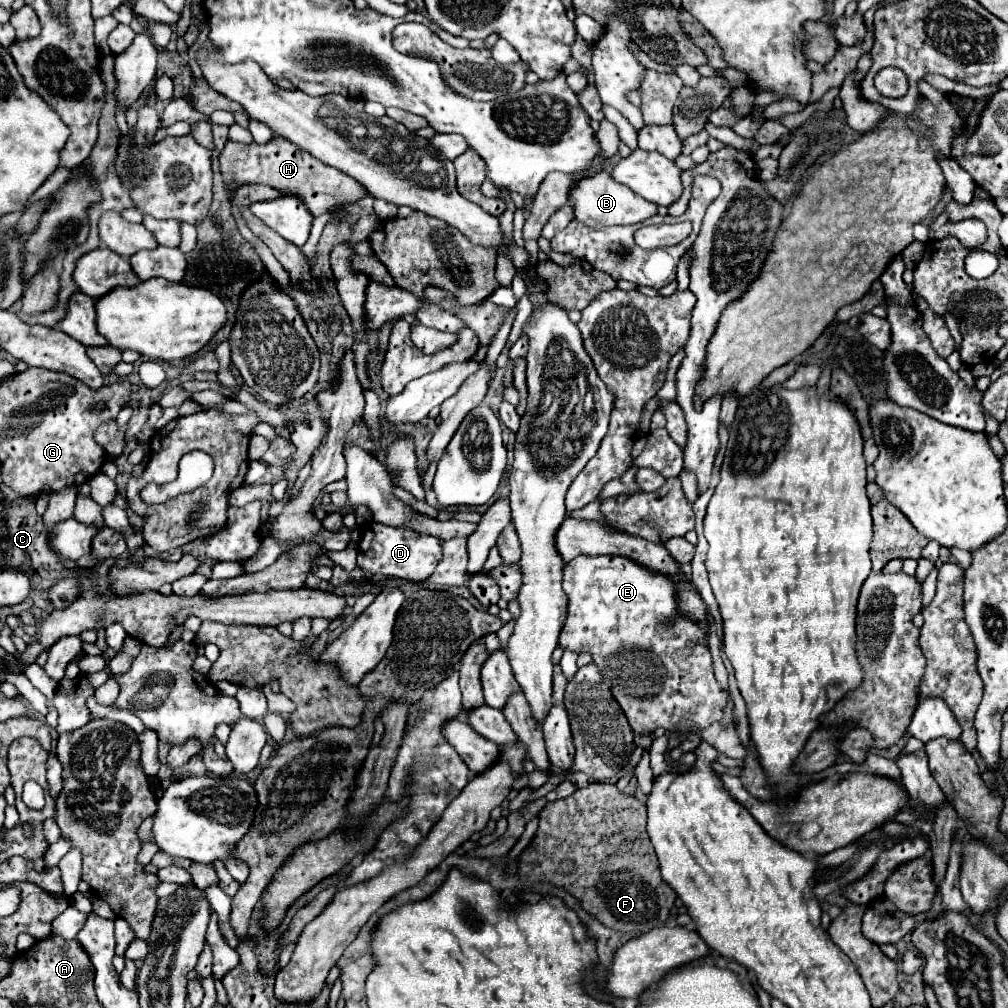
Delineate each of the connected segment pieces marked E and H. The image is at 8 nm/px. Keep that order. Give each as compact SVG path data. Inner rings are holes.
M577 556L563 568L563 590L569 598L569 612L559 644L563 650L593 654L633 732L651 734L655 728L697 732L721 754L729 758L745 756L745 748L733 726L733 702L729 702L727 690L719 686L713 672L705 626L691 622L691 618L679 612L677 584L671 576L649 570L623 556Z
M281 136L273 138L269 144L263 146L255 142L251 146L245 146L229 140L219 154L219 166L227 188L235 190L239 184L269 184L281 192L291 192L293 196L299 196L299 200L303 200L313 216L331 212L339 204L351 204L367 194L367 190L357 180L333 166L323 164L321 160L313 158L311 154Z

